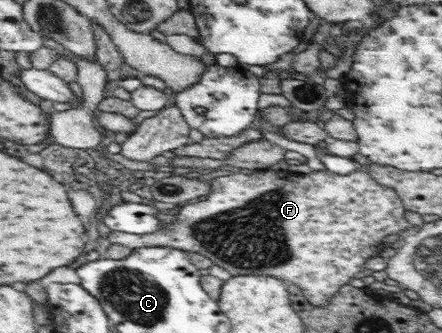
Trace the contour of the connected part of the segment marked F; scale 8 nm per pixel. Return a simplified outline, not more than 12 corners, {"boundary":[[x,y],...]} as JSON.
{"boundary":[[233,171],[161,234],[325,302],[411,228],[397,191],[350,174]]}

